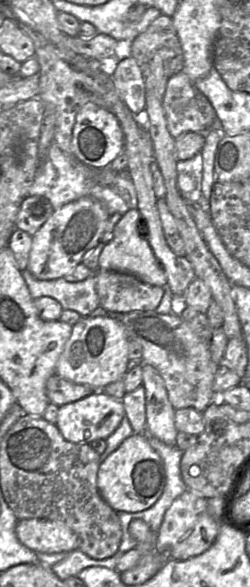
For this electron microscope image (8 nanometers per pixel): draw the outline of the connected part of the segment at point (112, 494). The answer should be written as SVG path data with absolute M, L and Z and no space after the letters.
M132 434L99 466L97 486L103 499L116 512L140 512L161 497L166 485L164 463L148 442L148 434Z

